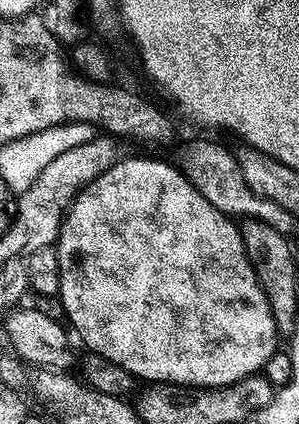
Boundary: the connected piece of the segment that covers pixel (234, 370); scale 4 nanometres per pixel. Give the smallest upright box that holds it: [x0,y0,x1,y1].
[57,157,281,386]

